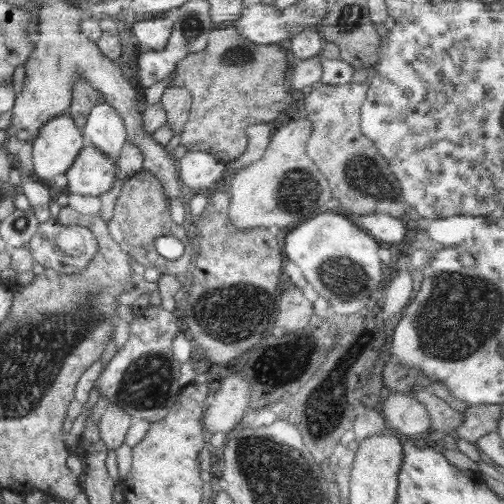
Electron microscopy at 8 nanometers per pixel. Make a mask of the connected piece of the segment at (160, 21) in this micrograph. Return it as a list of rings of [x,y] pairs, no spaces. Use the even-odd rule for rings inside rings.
[[[167,16],[142,19],[131,26],[132,42],[142,49],[164,50],[172,34],[173,22]]]

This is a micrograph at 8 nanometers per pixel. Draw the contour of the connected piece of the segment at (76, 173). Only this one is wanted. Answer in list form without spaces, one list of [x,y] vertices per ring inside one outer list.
[[[94,145],[82,147],[65,174],[68,192],[82,196],[101,196],[119,178],[116,158],[103,154]]]

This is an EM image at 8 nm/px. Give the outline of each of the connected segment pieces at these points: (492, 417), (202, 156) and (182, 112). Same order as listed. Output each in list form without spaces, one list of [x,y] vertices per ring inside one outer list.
[[[500,404],[469,406],[463,413],[463,421],[452,436],[475,443],[481,436],[497,432],[500,415],[502,415]]]
[[[186,151],[177,161],[177,173],[181,184],[186,184],[194,192],[210,192],[226,179],[225,162],[207,152]]]
[[[168,86],[160,101],[166,111],[167,124],[178,134],[189,119],[191,94],[182,86]]]

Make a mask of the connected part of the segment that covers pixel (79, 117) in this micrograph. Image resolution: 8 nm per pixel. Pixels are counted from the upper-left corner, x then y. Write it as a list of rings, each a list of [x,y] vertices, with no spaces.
[[[79,78],[75,80],[71,105],[66,115],[73,118],[76,126],[82,130],[91,108],[94,108],[101,98],[102,95],[85,78]]]

